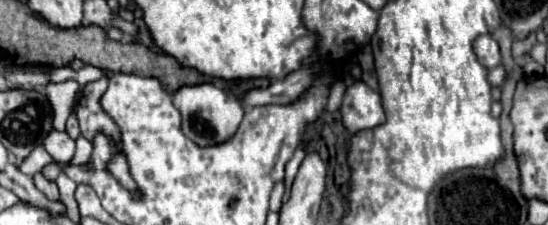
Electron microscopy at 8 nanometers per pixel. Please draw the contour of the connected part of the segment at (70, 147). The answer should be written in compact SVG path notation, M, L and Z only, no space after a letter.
M52 131L46 139L44 139L44 149L54 157L54 161L58 163L66 163L74 157L76 151L76 141L68 137L68 133L60 133L60 131Z

